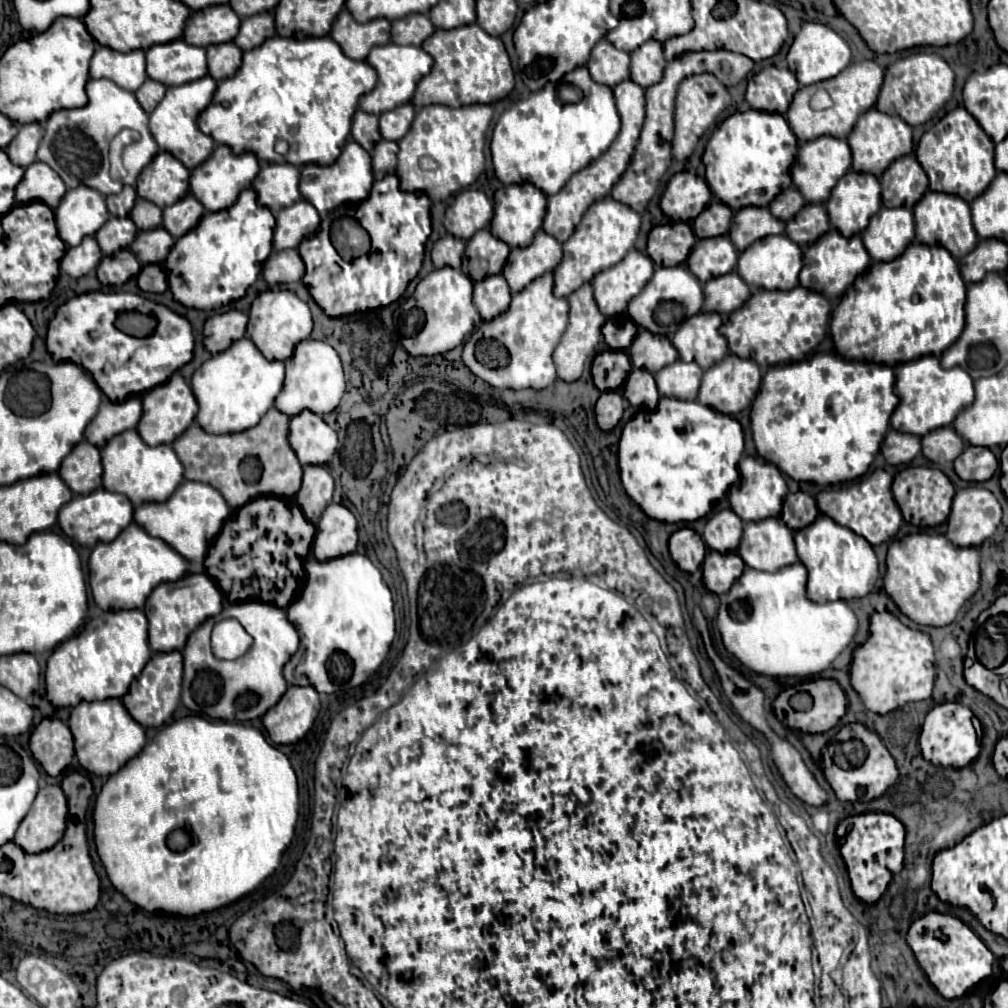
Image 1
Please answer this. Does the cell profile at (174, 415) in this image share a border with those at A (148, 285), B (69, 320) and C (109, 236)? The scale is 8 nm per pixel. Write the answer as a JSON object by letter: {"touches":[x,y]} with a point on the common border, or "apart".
{"A":"apart","B":{"touches":[160,384]},"C":"apart"}

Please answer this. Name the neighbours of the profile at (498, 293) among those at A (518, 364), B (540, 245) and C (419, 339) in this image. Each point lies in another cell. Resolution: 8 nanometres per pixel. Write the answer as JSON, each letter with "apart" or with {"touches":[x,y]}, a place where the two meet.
{"A":{"touches":[502,312]},"B":{"touches":[507,283]},"C":{"touches":[473,303]}}

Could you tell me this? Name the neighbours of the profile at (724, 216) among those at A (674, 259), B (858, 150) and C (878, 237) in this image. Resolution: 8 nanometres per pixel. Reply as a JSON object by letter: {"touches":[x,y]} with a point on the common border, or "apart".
{"A":{"touches":[693,230]},"B":"apart","C":"apart"}

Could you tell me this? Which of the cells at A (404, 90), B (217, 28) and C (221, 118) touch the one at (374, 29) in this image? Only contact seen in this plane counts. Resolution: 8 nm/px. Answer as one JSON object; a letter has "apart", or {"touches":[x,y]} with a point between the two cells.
{"A":{"touches":[373,47]},"B":"apart","C":{"touches":[343,51]}}

